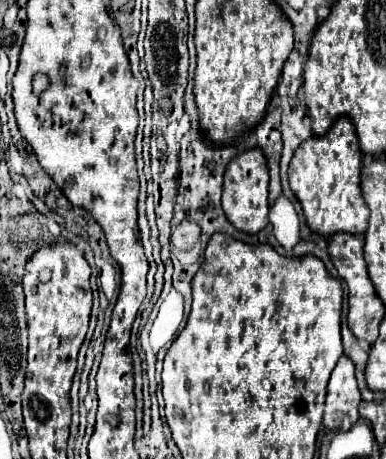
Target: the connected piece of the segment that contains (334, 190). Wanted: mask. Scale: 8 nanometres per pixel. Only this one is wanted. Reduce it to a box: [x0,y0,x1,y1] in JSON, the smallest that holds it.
[289,116,369,236]

